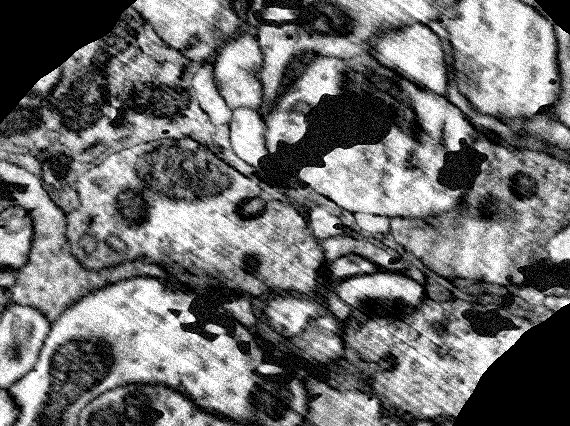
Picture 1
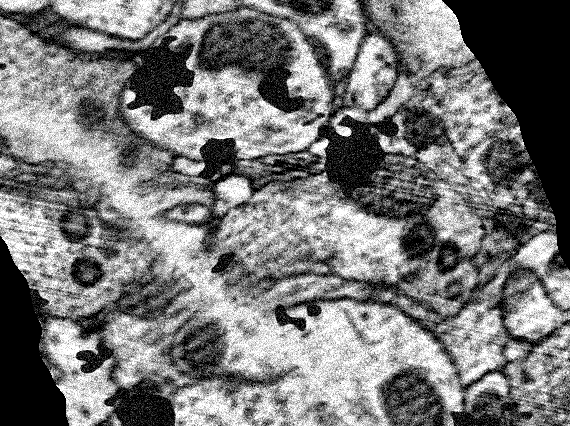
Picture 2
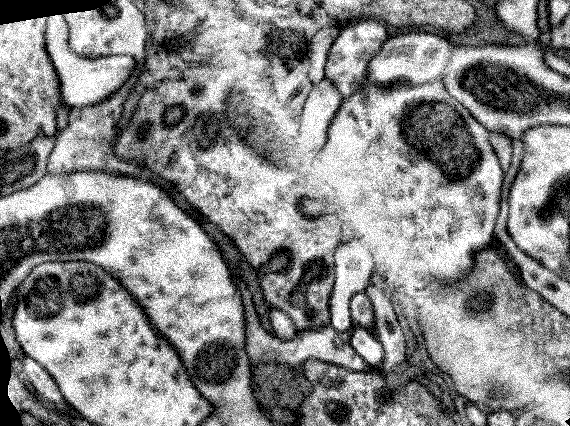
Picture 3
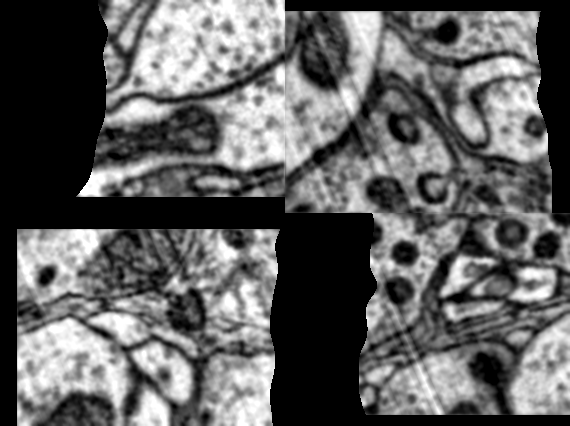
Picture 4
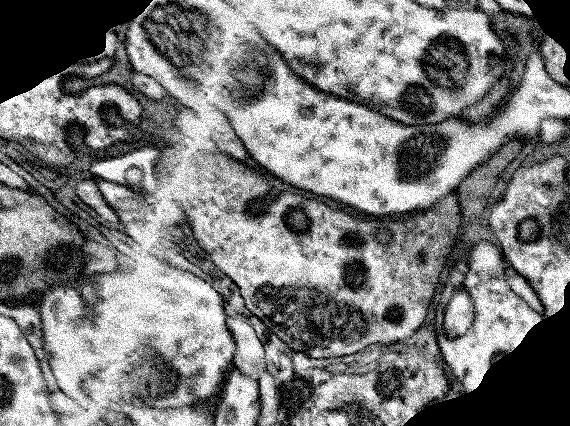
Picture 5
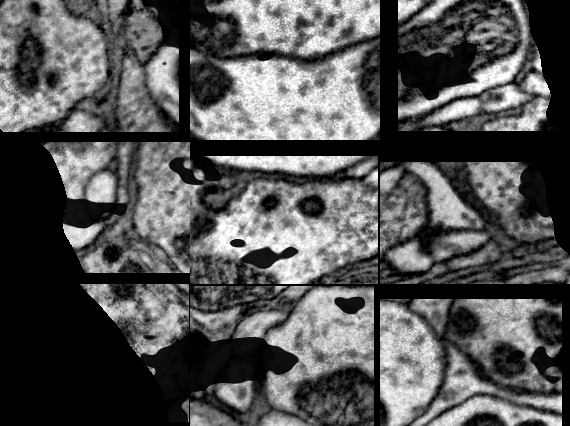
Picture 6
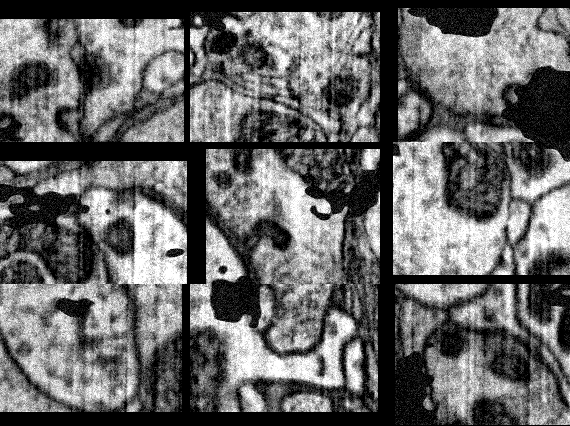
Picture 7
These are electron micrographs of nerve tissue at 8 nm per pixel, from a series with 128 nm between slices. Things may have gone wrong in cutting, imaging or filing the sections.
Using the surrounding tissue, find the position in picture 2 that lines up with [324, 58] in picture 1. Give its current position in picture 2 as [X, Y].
[299, 33]

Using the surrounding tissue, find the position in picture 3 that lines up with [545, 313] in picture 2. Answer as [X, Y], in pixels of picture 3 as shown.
[71, 66]

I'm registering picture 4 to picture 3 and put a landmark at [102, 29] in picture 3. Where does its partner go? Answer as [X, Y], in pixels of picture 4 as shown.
[515, 108]

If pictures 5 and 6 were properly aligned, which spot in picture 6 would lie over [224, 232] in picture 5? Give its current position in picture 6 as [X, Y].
[328, 242]

